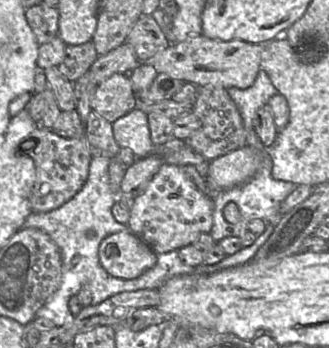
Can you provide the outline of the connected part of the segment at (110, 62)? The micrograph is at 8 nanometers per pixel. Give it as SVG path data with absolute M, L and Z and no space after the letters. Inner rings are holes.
M126 41L107 54L99 55L89 72L95 85L98 85L113 74L129 74L140 63L134 47Z

